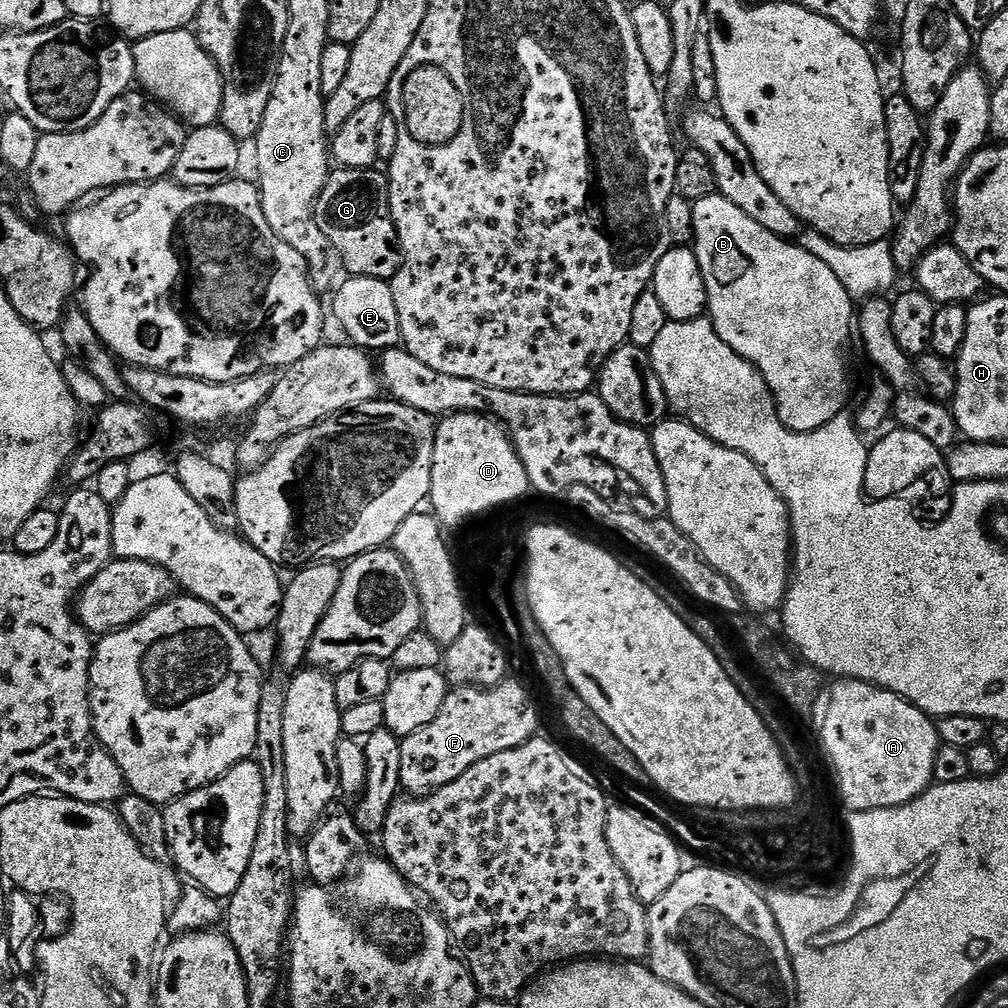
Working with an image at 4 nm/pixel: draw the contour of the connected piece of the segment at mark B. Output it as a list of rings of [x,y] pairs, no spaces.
[[[722,195],[702,198],[693,203],[694,210],[694,251],[698,258],[698,266],[702,270],[702,278],[706,282],[708,291],[708,312],[712,325],[716,328],[716,333],[742,358],[746,358],[766,378],[766,386],[772,392],[772,402],[776,409],[776,416],[791,432],[813,432],[826,422],[830,422],[839,414],[845,411],[844,403],[848,400],[848,343],[854,340],[854,301],[852,296],[838,282],[838,274],[822,262],[822,258],[814,258],[807,250],[800,247],[799,243],[792,240],[783,240],[781,236],[770,234],[766,226],[758,226],[750,214],[745,214],[743,210],[738,210],[734,202],[730,202]]]

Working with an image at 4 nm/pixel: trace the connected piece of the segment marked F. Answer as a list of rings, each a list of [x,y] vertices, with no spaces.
[[[506,678],[492,688],[453,687],[434,722],[426,722],[422,730],[414,730],[414,734],[401,739],[400,787],[409,797],[429,796],[442,786],[450,786],[454,778],[462,778],[482,758],[502,754],[502,750],[514,750],[537,735],[540,720],[532,696],[512,679]]]

